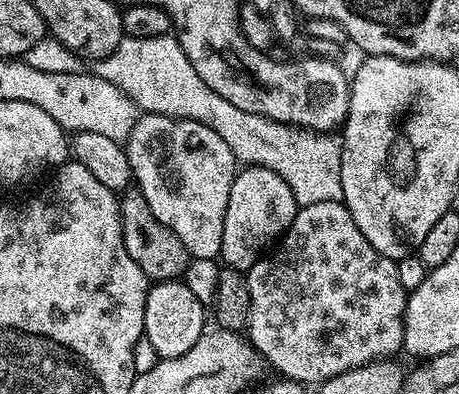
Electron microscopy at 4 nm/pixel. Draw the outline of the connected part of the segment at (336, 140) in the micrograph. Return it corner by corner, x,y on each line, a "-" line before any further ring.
174,34
165,37
124,37
115,52
94,64
93,71
105,81
109,81
109,85
117,85
117,89
121,89
121,93
125,93
135,102
135,106
139,108
140,112
197,121
201,125
213,129
213,133
217,133
217,137
221,137
221,141
225,141
225,145
229,145
233,157
240,164
273,169
273,173
277,173
277,177
281,177
281,181
285,181
285,185
289,185
289,189
293,189
300,207
318,205
321,201
337,203
342,200
341,149
343,141
338,134
306,131
304,127
278,123
260,115
245,113
241,109
237,109
237,105
229,105
229,101
225,101
225,97
213,93
213,89
209,89
209,85
205,85
205,81
201,81
201,77
197,77
197,69
193,69
189,57
181,49
178,38

